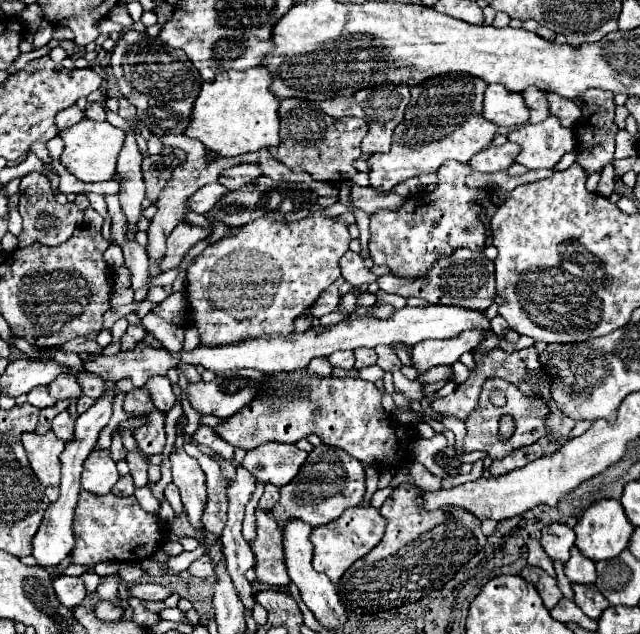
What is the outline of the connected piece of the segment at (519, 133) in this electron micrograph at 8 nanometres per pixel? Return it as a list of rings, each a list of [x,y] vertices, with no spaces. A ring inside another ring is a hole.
[[[552,116],[540,124],[524,124],[508,132],[508,140],[520,146],[514,162],[526,168],[554,168],[556,162],[576,146],[572,128],[560,126]]]

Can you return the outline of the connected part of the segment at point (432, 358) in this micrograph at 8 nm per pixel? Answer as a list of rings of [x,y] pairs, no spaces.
[[[470,328],[454,338],[418,342],[412,348],[412,366],[422,374],[434,364],[456,362],[464,352],[472,352],[486,338],[486,332],[490,332],[490,328]]]

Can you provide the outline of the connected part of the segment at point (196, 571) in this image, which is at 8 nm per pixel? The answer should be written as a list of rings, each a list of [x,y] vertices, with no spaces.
[[[200,556],[198,560],[194,560],[188,568],[188,572],[192,576],[198,576],[198,578],[208,578],[212,576],[212,564],[210,564],[210,558],[208,556]]]

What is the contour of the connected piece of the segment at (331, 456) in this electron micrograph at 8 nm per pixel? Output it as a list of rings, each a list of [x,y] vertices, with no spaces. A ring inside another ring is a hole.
[[[322,444],[308,454],[304,466],[292,478],[292,482],[280,488],[280,500],[274,508],[270,508],[270,512],[274,514],[280,530],[284,530],[284,526],[290,520],[302,520],[312,528],[318,528],[322,524],[340,518],[340,514],[346,508],[358,506],[362,502],[364,492],[366,492],[366,484],[364,484],[362,462],[344,454],[340,448]]]

